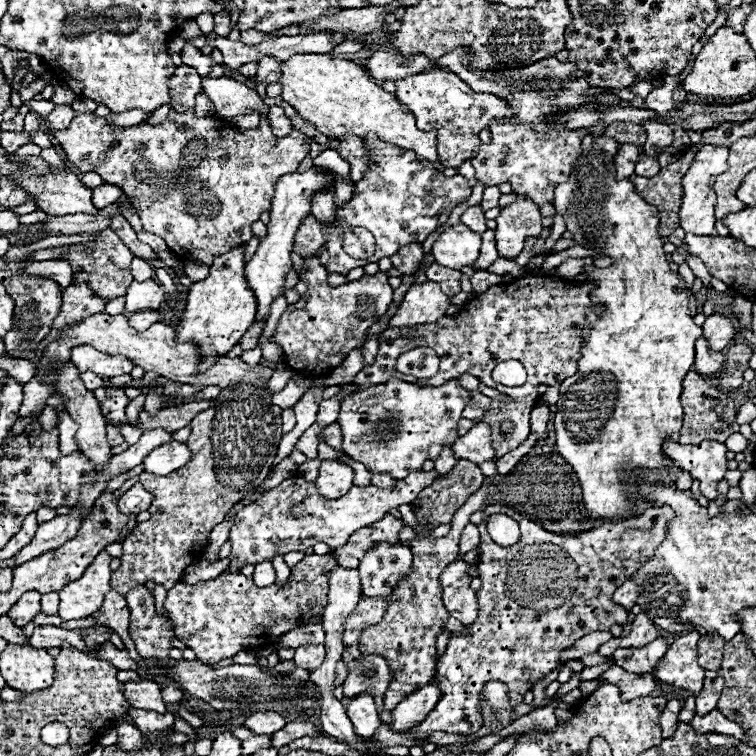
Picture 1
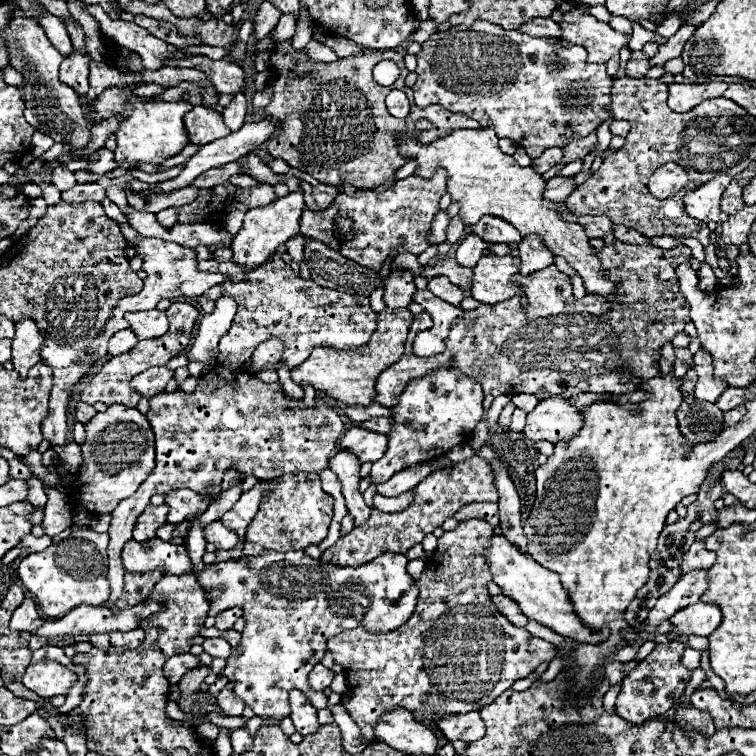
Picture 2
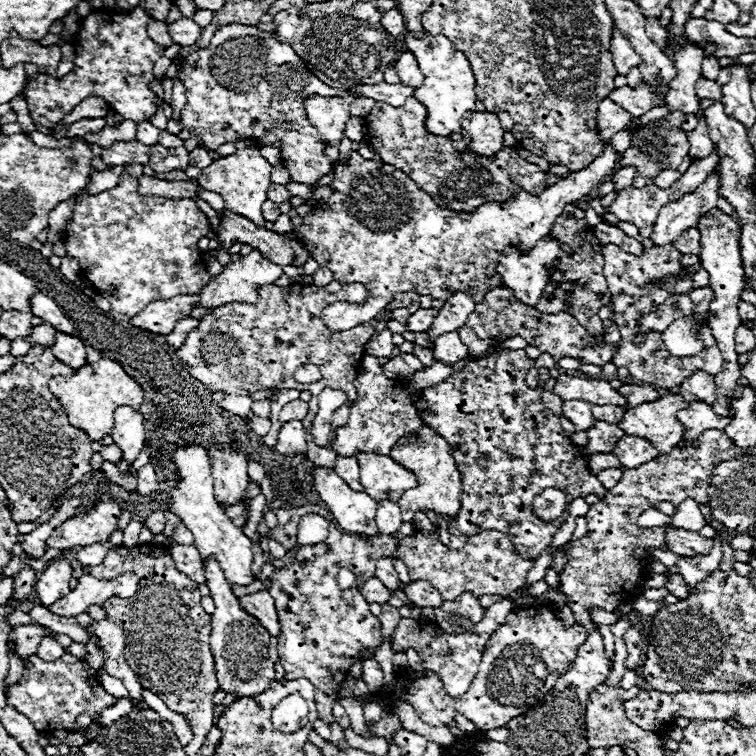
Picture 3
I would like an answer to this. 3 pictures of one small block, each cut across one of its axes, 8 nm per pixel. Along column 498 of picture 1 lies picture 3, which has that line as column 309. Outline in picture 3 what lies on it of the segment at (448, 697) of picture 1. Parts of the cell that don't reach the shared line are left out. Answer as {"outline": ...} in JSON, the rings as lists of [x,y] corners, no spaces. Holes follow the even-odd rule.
{"outline":[[[320,505],[272,510],[278,526],[268,534],[272,540],[280,542],[288,552],[294,550],[294,562],[290,568],[276,568],[270,576],[268,592],[276,600],[276,612],[280,616],[280,636],[278,636],[278,656],[284,666],[286,680],[308,678],[316,688],[316,710],[318,718],[326,724],[332,724],[332,704],[338,700],[338,690],[346,680],[348,668],[354,662],[360,662],[362,650],[374,650],[380,644],[380,622],[368,610],[368,602],[358,588],[340,590],[336,584],[336,572],[340,568],[350,568],[356,574],[358,584],[364,584],[374,576],[376,562],[386,556],[396,554],[398,540],[386,534],[374,534],[368,540],[346,534],[330,512]],[[309,513],[320,514],[330,522],[330,536],[316,546],[296,548],[296,536],[300,518]],[[324,690],[324,692],[320,692]]]}

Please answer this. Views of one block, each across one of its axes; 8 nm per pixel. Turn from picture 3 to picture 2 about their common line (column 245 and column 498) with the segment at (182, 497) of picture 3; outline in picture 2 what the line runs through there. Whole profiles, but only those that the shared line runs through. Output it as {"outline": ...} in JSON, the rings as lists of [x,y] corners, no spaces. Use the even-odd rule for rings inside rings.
{"outline":[[[494,534],[490,538],[490,546],[486,548],[486,558],[490,564],[492,580],[504,590],[506,596],[510,596],[512,600],[516,600],[520,604],[522,612],[528,618],[534,618],[536,622],[548,626],[556,634],[570,638],[570,640],[576,640],[576,642],[596,644],[596,642],[602,642],[608,638],[608,628],[602,628],[600,632],[592,632],[590,628],[586,628],[580,622],[580,618],[572,610],[572,602],[568,598],[568,592],[562,588],[556,572],[542,568],[528,554],[524,554],[520,548],[516,548],[512,542],[508,542],[502,534]]]}

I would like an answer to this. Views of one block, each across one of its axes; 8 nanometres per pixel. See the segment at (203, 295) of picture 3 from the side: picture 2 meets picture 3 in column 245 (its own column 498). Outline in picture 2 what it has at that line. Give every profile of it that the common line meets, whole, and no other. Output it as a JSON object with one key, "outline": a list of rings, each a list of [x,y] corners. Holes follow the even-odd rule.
{"outline":[[[482,256],[474,266],[472,298],[482,304],[498,304],[512,296],[522,296],[524,288],[510,282],[510,278],[518,272],[518,256]]]}

